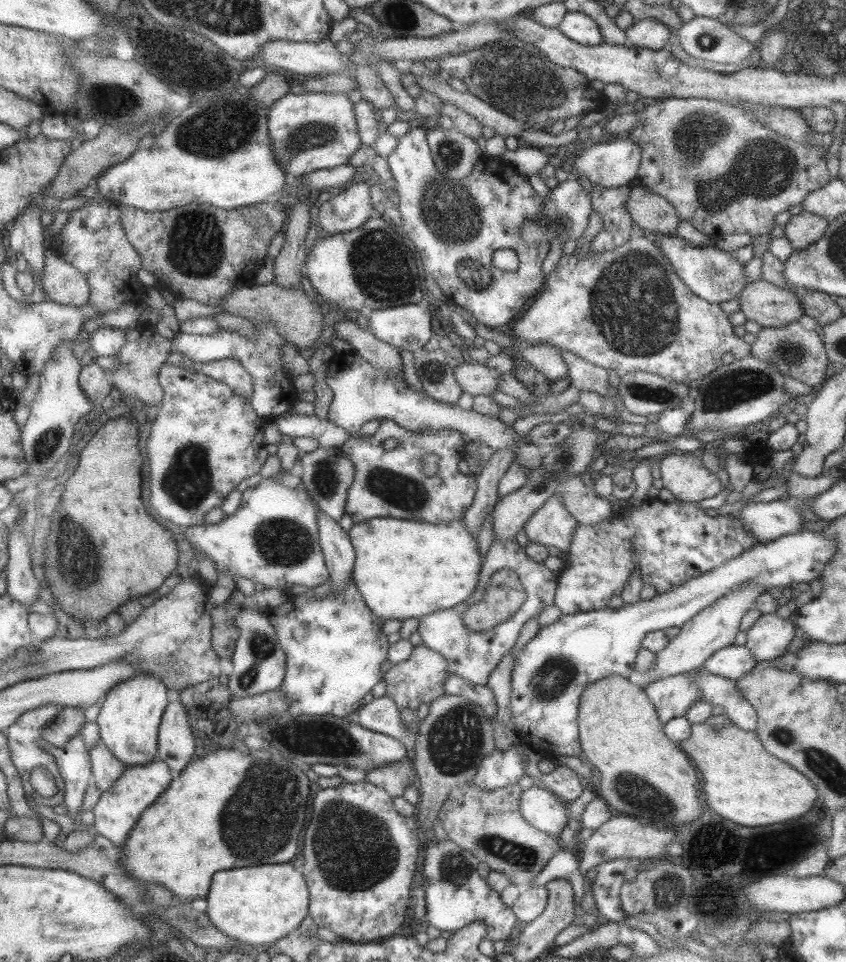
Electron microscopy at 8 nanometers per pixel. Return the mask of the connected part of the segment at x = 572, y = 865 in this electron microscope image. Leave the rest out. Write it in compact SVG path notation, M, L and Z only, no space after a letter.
M561 845L541 872L532 878L530 886L544 886L556 878L567 879L571 883L574 903L579 904L583 898L585 882L587 881L587 878L580 874L579 862L580 857L577 854Z

